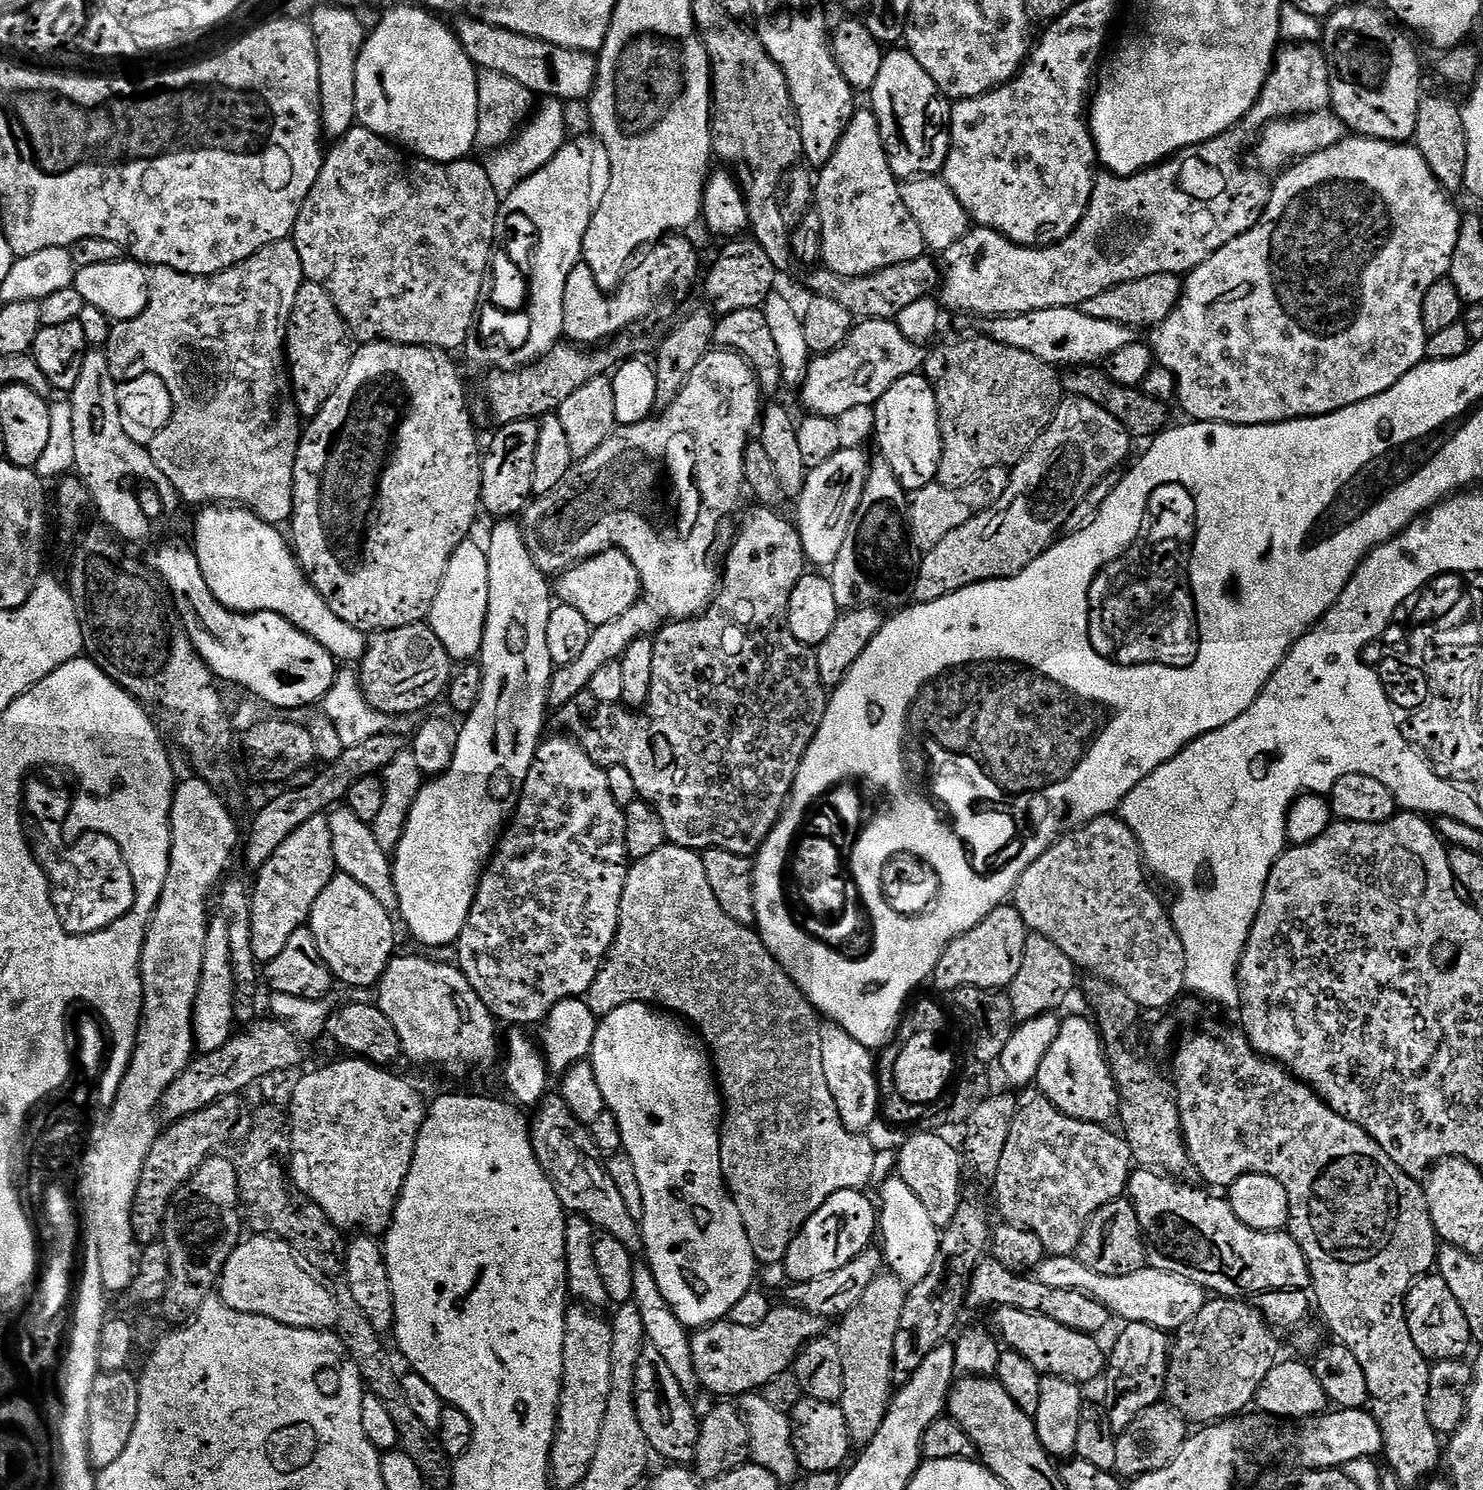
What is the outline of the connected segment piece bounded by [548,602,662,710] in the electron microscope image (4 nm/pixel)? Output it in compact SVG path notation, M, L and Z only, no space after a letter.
M637 602L622 614L622 618L614 618L614 622L595 625L589 634L589 642L586 644L586 650L574 662L569 665L557 667L552 674L552 685L548 687L548 706L549 709L559 710L566 706L578 696L578 694L587 691L590 678L594 678L595 672L606 662L614 662L624 655L626 646L643 636L651 637L653 633L661 627L662 616L655 604L651 602Z

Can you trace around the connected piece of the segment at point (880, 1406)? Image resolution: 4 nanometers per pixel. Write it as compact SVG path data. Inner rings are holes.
M876 1276L866 1286L866 1294L844 1313L839 1321L840 1333L834 1336L838 1350L842 1350L842 1398L838 1403L842 1414L846 1414L852 1443L860 1450L878 1434L894 1395L894 1336L898 1334L907 1297L908 1288L899 1276Z

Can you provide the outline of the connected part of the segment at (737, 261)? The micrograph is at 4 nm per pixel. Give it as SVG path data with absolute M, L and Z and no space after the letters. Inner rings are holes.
M736 238L720 252L720 257L712 264L712 269L703 277L704 296L709 300L711 311L716 314L734 310L763 309L767 296L777 287L778 273L774 262L766 255L766 250L757 240Z

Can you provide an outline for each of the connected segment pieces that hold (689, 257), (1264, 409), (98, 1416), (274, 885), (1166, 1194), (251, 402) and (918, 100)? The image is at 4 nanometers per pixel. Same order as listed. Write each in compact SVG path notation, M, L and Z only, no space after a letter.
M669 234L663 240L651 245L648 257L640 265L633 267L625 275L621 285L615 292L609 294L603 292L594 280L594 270L583 262L574 266L570 270L570 278L566 278L566 294L562 294L562 314L564 315L564 336L571 343L577 346L600 346L621 334L627 333L628 328L635 326L639 320L644 320L656 308L656 303L671 290L672 287L680 288L683 284L688 284L696 275L699 277L700 256L696 253L696 248L687 240L684 234Z
M1352 134L1339 140L1334 146L1330 146L1313 156L1303 157L1299 162L1293 163L1287 170L1281 171L1275 177L1271 190L1270 202L1266 206L1260 221L1250 230L1246 230L1246 234L1234 238L1234 242L1226 242L1226 246L1222 246L1222 250L1218 250L1209 260L1202 262L1202 266L1198 266L1193 272L1187 273L1186 283L1183 285L1180 294L1179 308L1176 308L1170 314L1170 318L1166 318L1166 322L1162 322L1160 327L1151 333L1150 347L1155 363L1165 367L1166 370L1170 370L1171 374L1176 376L1175 399L1178 403L1180 402L1181 410L1188 415L1185 417L1201 424L1254 426L1255 424L1281 424L1287 420L1302 420L1309 416L1325 416L1331 412L1342 410L1346 406L1366 402L1366 398L1374 398L1378 394L1390 390L1394 386L1394 382L1398 382L1403 376L1410 374L1410 370L1414 370L1420 364L1425 363L1428 354L1429 335L1422 326L1422 301L1426 299L1426 290L1430 290L1430 286L1434 286L1434 282L1443 280L1448 276L1454 258L1454 246L1458 246L1458 230L1460 229L1462 212L1456 209L1456 204L1452 201L1455 199L1441 186L1438 178L1434 178L1430 166L1426 166L1426 158L1422 158L1422 154L1417 150L1415 143L1391 144L1385 140L1369 140L1367 136Z
M125 1370L122 1372L100 1372L97 1375L97 1380L91 1381L92 1393L88 1399L88 1405L90 1406L90 1418L88 1419L88 1453L92 1459L93 1469L99 1470L106 1466L111 1466L120 1455L122 1450L126 1450L126 1442L130 1442L130 1434L134 1434L134 1422L138 1422L138 1402L140 1401L140 1381L135 1375L131 1376L131 1371Z
M327 815L302 822L278 850L255 873L252 893L252 941L254 954L261 965L269 964L286 947L294 930L309 923L318 894L338 874L334 858L334 842L330 842L330 822Z
M1136 1170L1128 1178L1126 1196L1131 1200L1138 1214L1140 1228L1144 1231L1147 1267L1170 1270L1170 1274L1183 1274L1184 1277L1190 1278L1190 1282L1198 1282L1209 1293L1220 1298L1244 1298L1249 1295L1247 1292L1259 1294L1287 1288L1311 1289L1312 1274L1306 1254L1302 1254L1302 1246L1298 1246L1291 1232L1254 1230L1236 1217L1223 1195L1213 1194L1203 1187L1191 1188L1184 1183L1188 1182L1181 1182L1156 1170Z
M291 239L279 240L269 246L258 250L250 258L230 267L213 276L201 274L191 276L185 272L179 272L166 266L155 266L148 272L148 301L146 310L133 320L118 320L113 323L112 333L106 345L108 361L110 362L111 376L118 382L133 380L146 374L154 374L166 382L166 386L172 391L172 417L170 422L160 431L150 443L147 450L154 458L154 466L166 474L170 486L174 486L177 497L181 501L195 506L236 506L250 508L255 516L261 516L267 524L277 526L287 523L293 512L293 476L296 451L300 445L302 435L302 420L298 415L295 403L291 399L284 400L280 404L280 420L276 420L276 412L272 409L272 403L276 396L272 392L279 390L286 384L285 356L288 342L288 326L290 314L293 313L295 299L298 298L298 290L305 283L304 271L297 247Z
M888 50L884 53L882 70L878 70L878 78L870 90L872 96L871 111L876 113L880 123L880 133L884 149L890 162L890 170L901 181L917 176L935 176L943 173L944 163L952 149L952 125L944 122L937 128L928 125L932 116L932 107L936 104L938 89L934 78L918 66L918 58L914 58L907 50Z

